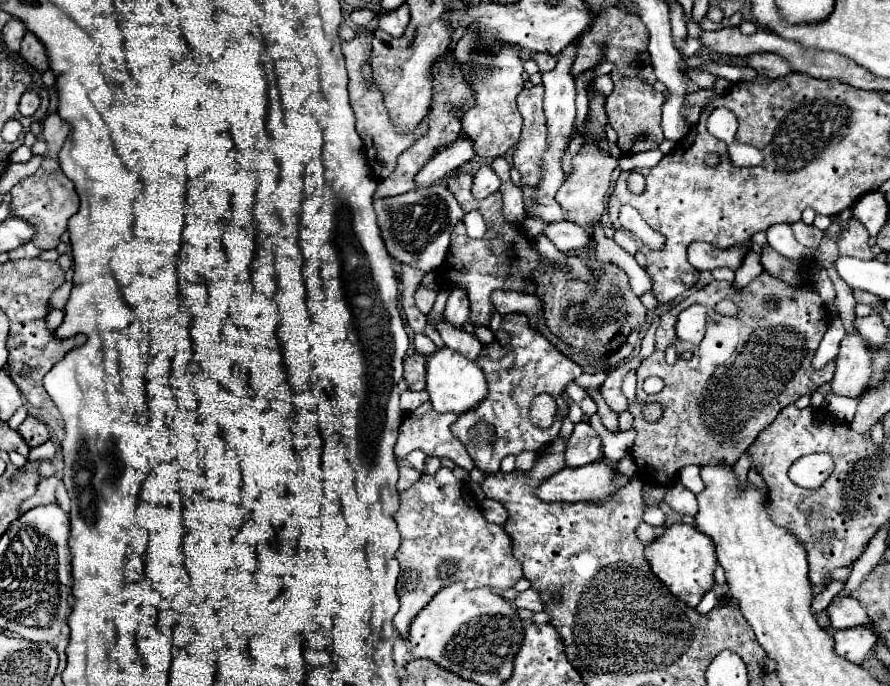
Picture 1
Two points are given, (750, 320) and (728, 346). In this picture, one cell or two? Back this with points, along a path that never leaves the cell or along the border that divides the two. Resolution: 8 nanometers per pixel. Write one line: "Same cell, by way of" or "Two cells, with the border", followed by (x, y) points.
Same cell, by way of (734, 329)

